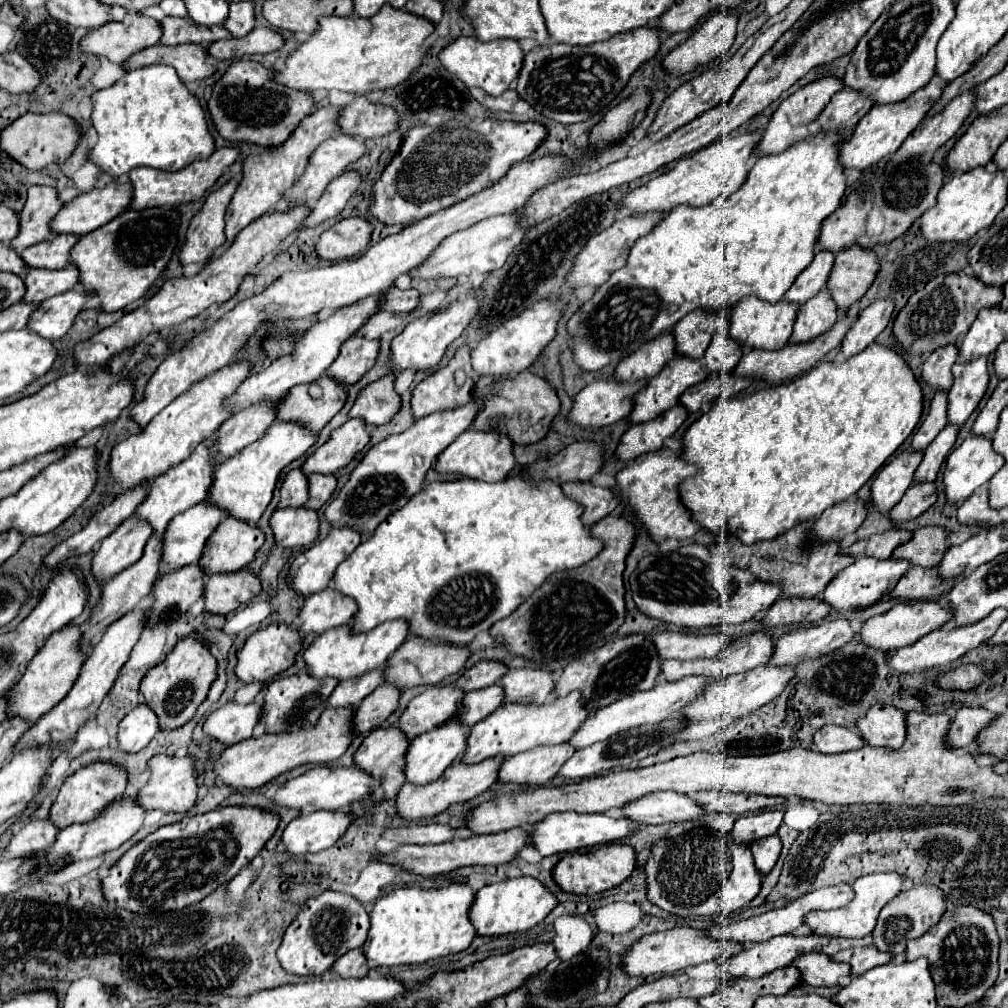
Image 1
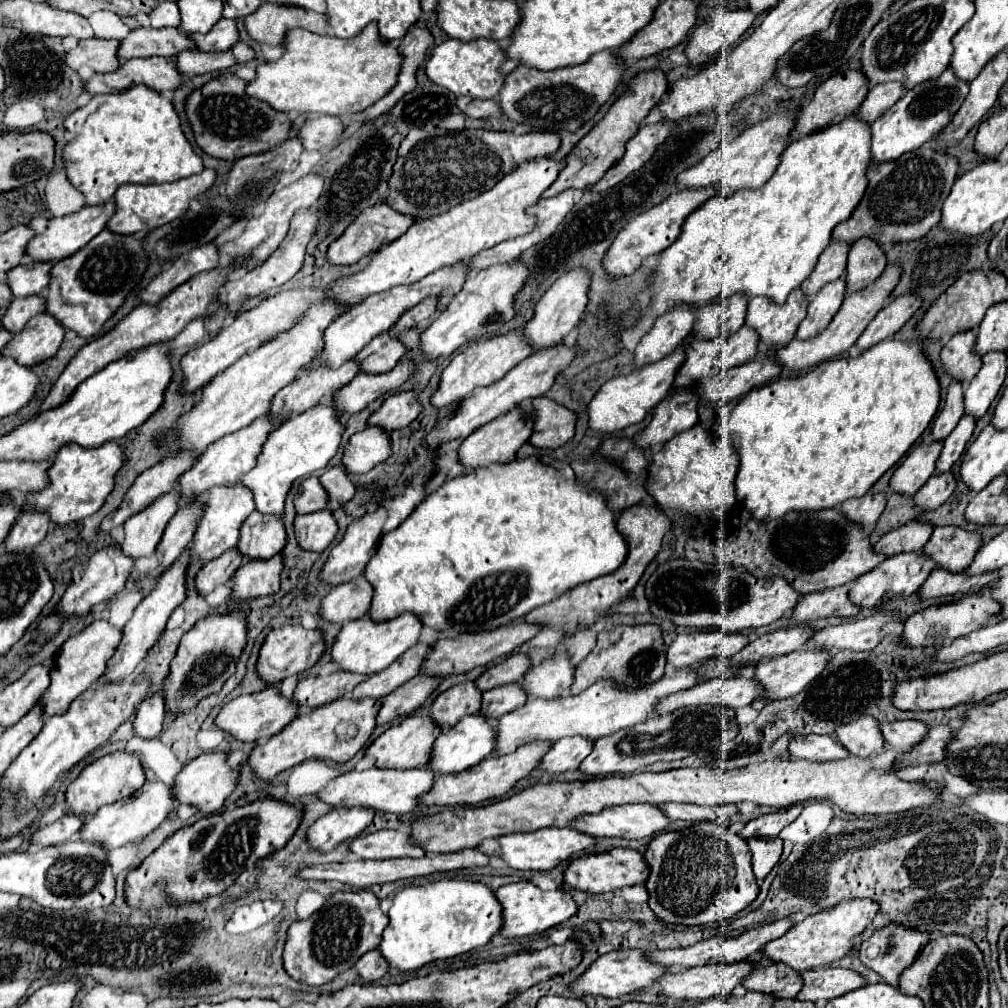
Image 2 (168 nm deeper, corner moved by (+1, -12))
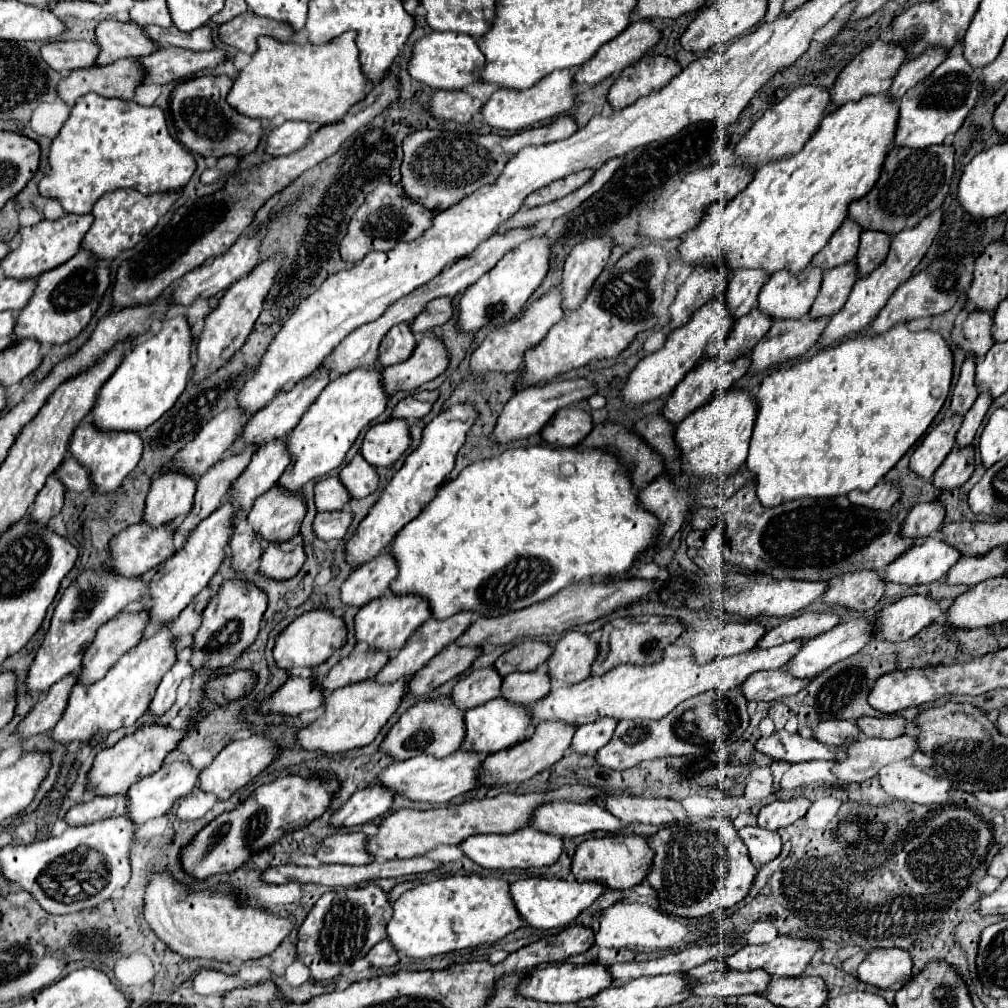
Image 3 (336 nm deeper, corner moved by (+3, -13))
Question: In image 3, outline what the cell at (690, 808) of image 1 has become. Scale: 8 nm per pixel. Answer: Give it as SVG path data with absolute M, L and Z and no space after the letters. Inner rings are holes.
M550 802L536 810L530 826L560 838L574 838L596 830L622 832L628 826L604 806L578 802Z

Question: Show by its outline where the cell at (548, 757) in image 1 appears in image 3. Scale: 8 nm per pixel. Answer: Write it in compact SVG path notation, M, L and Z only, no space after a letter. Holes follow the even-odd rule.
M604 718L602 722L594 722L590 726L578 726L568 750L576 754L592 754L600 750L604 744L608 744L614 728L616 722L612 718Z

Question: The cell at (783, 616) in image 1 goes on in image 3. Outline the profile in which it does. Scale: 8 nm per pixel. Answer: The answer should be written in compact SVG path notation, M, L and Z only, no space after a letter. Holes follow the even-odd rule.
M858 572L832 578L820 596L824 604L846 606L858 612L874 608L884 594L884 582L878 572Z

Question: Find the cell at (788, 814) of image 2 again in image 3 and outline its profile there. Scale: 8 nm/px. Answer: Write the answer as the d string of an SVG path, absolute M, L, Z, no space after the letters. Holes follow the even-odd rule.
M792 798L792 800L776 800L766 804L760 814L758 814L758 826L766 830L778 830L794 824L800 820L808 808L810 808L808 798Z

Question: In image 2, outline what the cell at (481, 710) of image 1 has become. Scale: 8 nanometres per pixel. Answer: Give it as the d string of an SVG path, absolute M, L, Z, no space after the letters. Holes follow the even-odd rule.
M520 683L512 685L500 685L496 689L490 689L484 693L480 715L500 719L502 715L522 707L528 701L528 693L524 693L524 687Z

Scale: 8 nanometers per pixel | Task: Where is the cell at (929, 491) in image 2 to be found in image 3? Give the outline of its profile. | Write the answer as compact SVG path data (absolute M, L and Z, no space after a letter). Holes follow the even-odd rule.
M954 448L942 466L934 472L932 484L938 490L954 490L960 488L974 472L974 452L972 448L958 450Z

